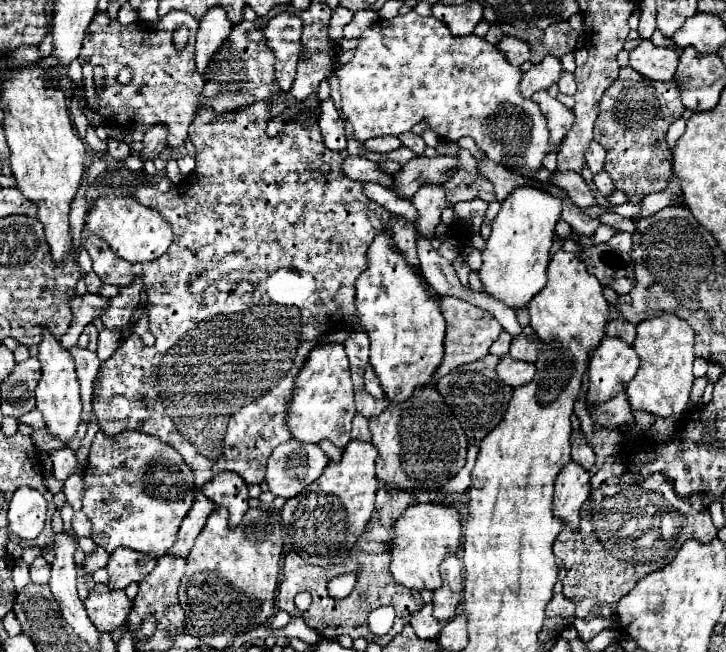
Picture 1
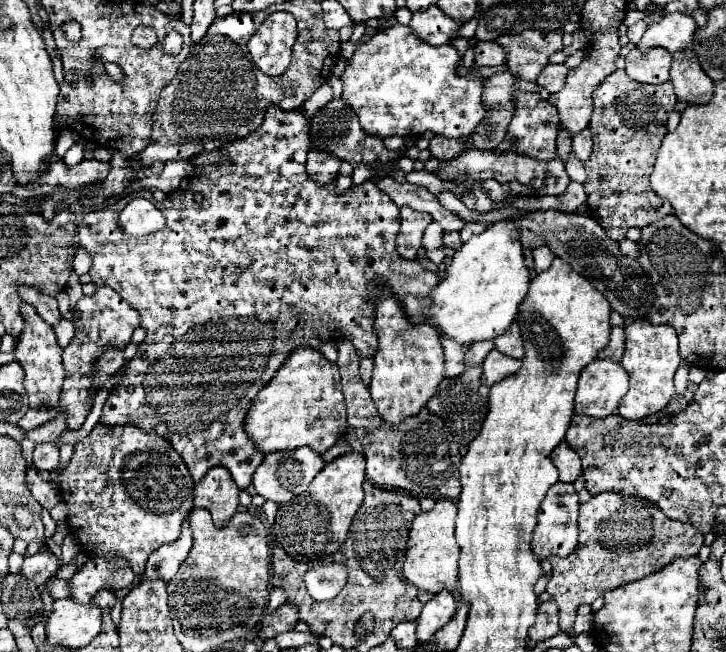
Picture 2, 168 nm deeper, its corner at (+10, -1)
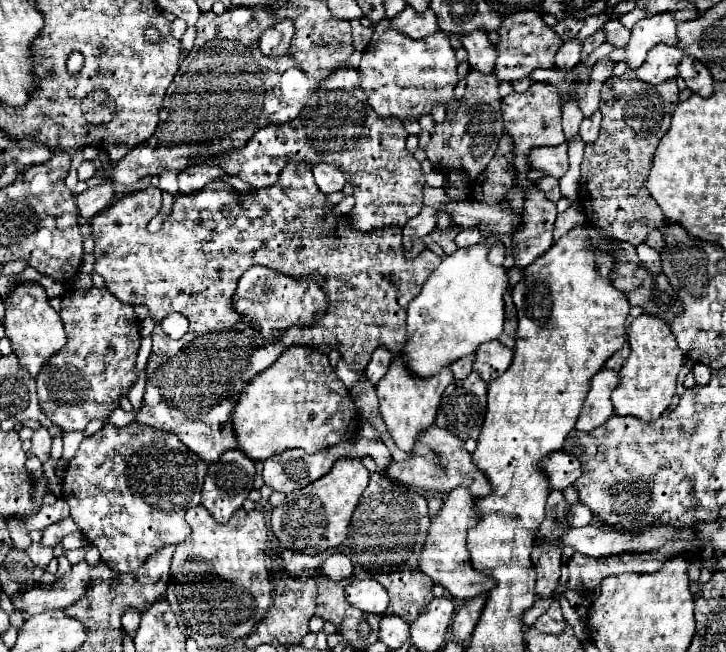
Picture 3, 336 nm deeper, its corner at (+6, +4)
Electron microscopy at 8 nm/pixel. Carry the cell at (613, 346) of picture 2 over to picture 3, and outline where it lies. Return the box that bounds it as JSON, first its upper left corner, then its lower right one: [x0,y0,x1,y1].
[605,342,629,370]

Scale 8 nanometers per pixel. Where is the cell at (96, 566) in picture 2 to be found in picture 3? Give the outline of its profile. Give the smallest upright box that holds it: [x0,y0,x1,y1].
[13,562,91,614]

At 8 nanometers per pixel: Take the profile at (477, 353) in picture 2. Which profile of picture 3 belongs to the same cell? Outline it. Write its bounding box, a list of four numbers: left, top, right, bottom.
[451,354,473,380]

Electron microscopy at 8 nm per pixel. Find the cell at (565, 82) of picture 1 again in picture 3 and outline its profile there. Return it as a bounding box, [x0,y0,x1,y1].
[555,40,581,70]

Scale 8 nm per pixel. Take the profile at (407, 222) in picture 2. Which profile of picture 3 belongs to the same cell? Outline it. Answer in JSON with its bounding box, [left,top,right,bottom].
[403,206,437,250]

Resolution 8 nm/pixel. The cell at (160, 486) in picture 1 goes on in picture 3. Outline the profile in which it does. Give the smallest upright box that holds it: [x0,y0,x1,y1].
[63,422,207,572]

